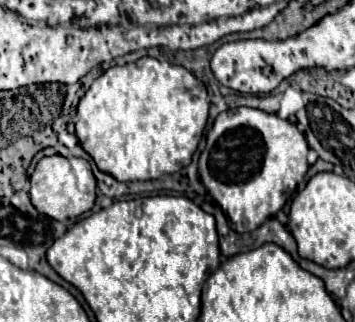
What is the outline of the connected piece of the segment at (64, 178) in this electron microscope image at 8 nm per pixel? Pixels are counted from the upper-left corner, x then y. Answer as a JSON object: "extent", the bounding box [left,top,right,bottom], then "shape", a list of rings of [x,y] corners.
{"extent":[30,154,96,223],"shape":[[[60,154],[40,159],[34,173],[30,175],[30,197],[34,207],[42,215],[48,215],[62,223],[80,217],[94,207],[96,199],[96,179],[90,171],[90,163],[82,158],[66,158]]]}

